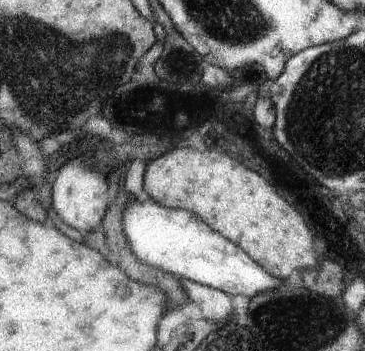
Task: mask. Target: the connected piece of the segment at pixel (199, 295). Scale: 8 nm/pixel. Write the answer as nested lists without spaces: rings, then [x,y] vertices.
[[[181,279],[181,282],[187,297],[200,306],[204,318],[211,322],[226,322],[226,319],[230,319],[234,313],[230,294],[190,280]]]

